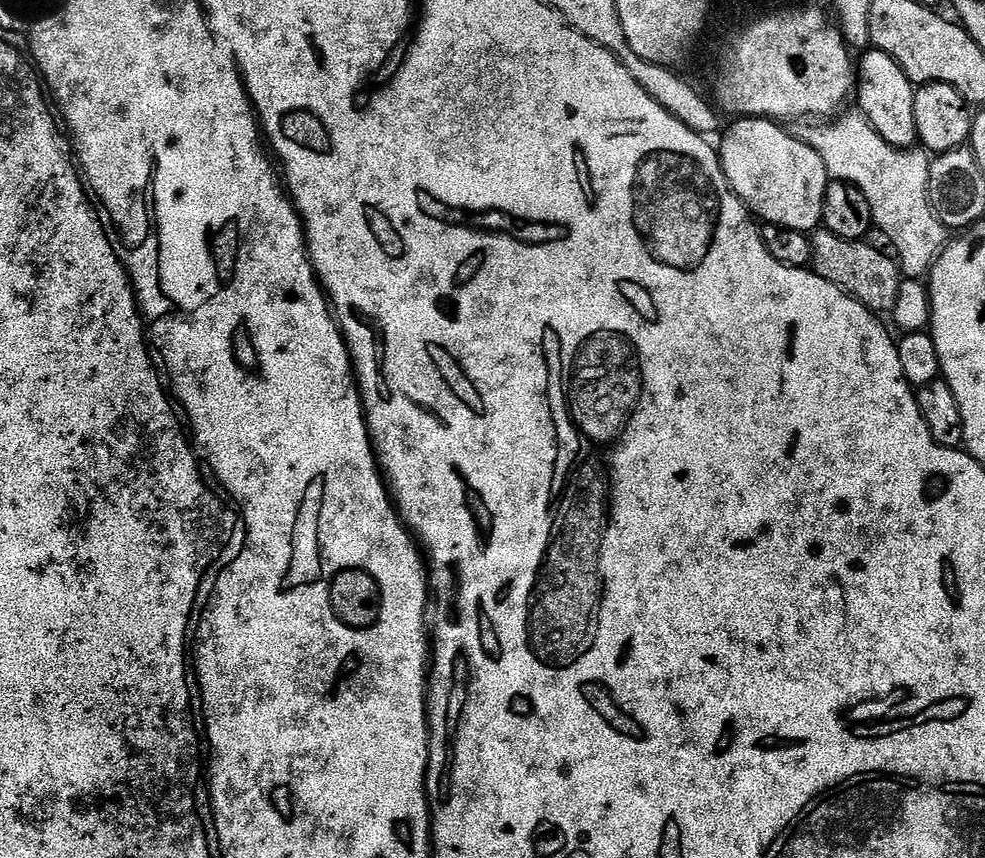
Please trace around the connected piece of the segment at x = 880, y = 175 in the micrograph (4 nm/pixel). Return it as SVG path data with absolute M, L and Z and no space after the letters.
M859 111L847 112L827 122L813 123L816 124L813 128L799 129L798 135L818 154L818 158L822 158L831 179L853 184L866 194L872 223L890 238L901 273L910 280L927 277L950 239L949 229L930 206L928 183L932 162L929 153L916 146L890 146L890 142L886 142L886 138L882 138Z

